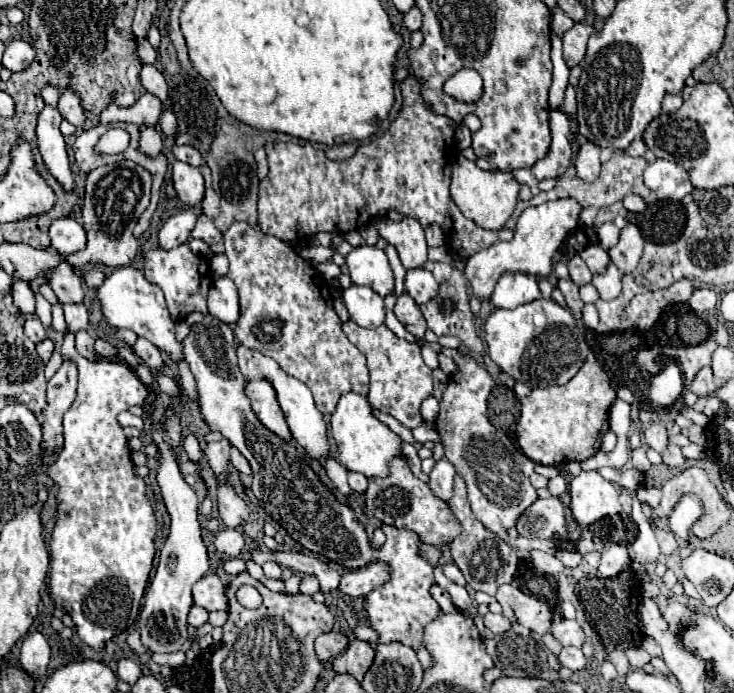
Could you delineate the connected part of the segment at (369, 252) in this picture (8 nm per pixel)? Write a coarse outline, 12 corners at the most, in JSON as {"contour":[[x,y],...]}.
{"contour":[[357,246],[347,254],[353,284],[393,292],[383,250]]}

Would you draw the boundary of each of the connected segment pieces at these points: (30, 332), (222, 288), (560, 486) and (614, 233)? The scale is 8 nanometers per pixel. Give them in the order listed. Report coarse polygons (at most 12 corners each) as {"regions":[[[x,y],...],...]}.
{"regions":[[[35,314],[25,316],[25,334],[33,344],[47,340]],[[217,278],[209,290],[209,312],[225,324],[239,320],[233,280]],[[561,474],[548,481],[547,488],[559,497],[568,490],[567,481]],[[613,222],[599,226],[599,244],[605,250],[619,240],[619,228]]]}

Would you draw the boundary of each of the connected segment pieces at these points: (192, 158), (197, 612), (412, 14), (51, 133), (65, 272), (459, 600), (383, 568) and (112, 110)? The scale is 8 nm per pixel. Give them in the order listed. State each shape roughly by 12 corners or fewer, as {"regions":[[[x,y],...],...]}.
{"regions":[[[173,146],[177,160],[201,166],[205,160],[193,146]],[[201,606],[189,610],[189,624],[199,628],[207,622],[207,610]],[[417,6],[405,14],[405,26],[411,32],[421,28],[423,14]],[[43,108],[37,148],[47,172],[71,192],[59,110]],[[67,262],[47,278],[61,304],[81,304],[83,284]],[[441,566],[435,580],[451,596],[459,612],[471,610],[473,600],[467,590],[447,580]],[[371,560],[345,572],[339,590],[351,598],[389,580],[389,564]],[[145,92],[133,106],[109,104],[99,124],[133,122],[155,126],[157,96]]]}

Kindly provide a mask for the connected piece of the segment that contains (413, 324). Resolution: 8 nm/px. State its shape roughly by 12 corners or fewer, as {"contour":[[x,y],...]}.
{"contour":[[407,292],[397,296],[393,312],[407,332],[423,338],[427,330],[419,306]]}

